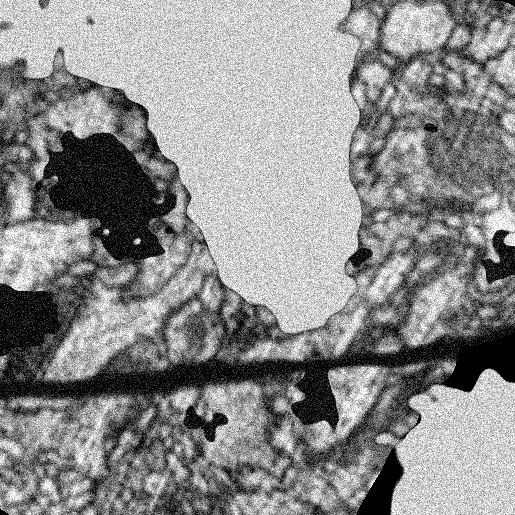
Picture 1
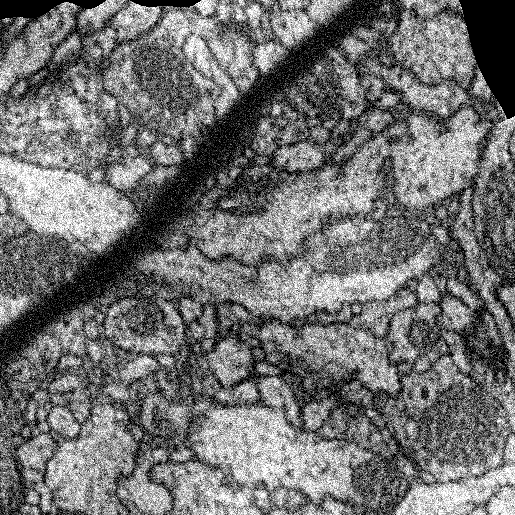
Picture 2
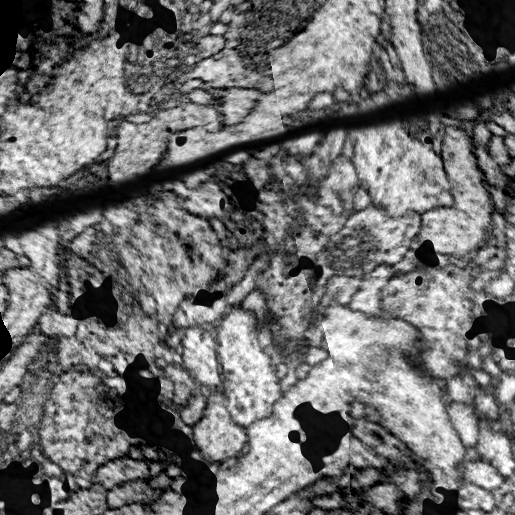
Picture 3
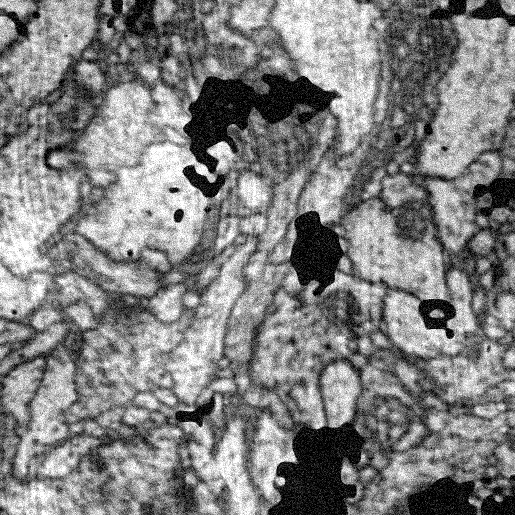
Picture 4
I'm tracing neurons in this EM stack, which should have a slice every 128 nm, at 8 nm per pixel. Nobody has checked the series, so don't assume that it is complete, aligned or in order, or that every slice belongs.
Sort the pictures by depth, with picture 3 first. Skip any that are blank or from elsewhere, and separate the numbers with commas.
3, 4, 1, 2

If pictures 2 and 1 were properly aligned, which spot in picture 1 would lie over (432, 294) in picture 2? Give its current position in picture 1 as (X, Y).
(357, 76)

